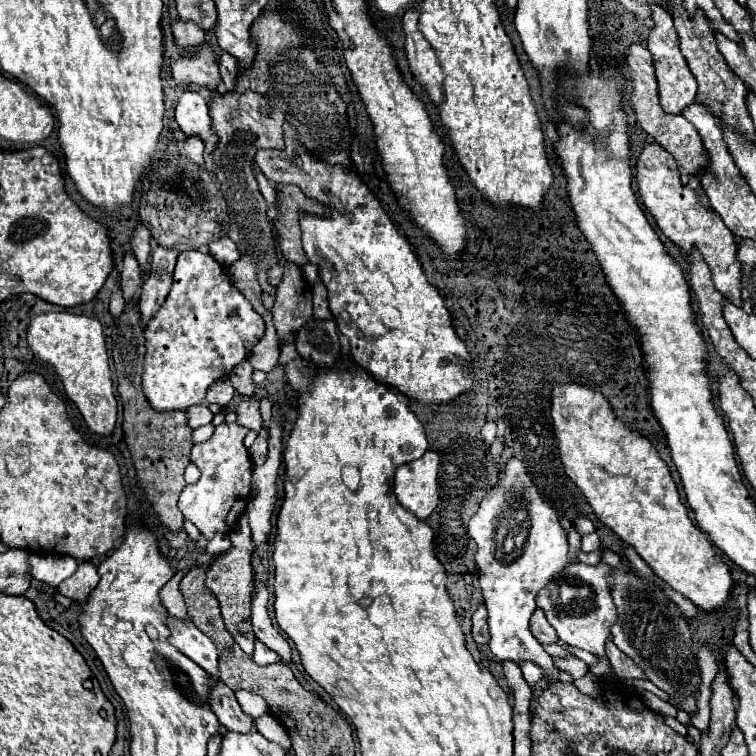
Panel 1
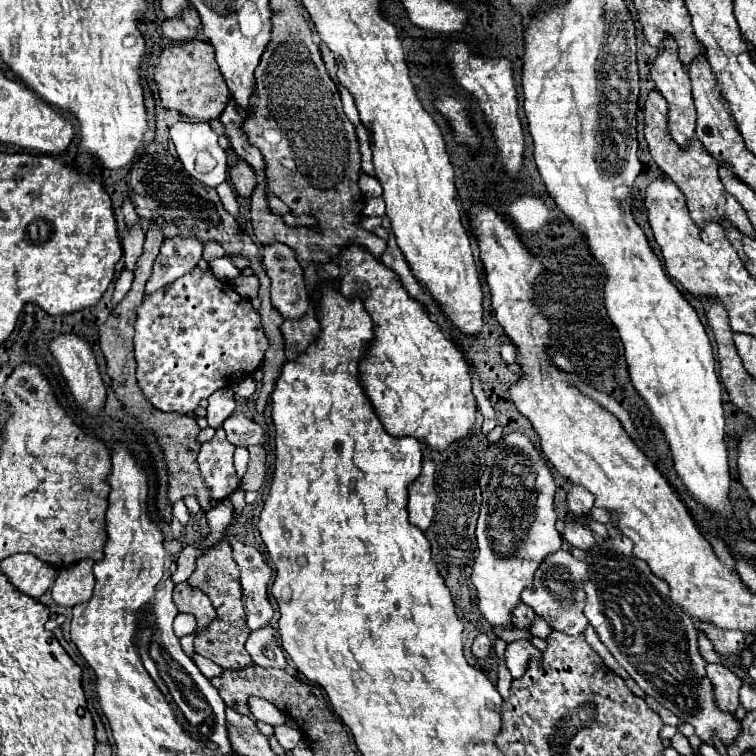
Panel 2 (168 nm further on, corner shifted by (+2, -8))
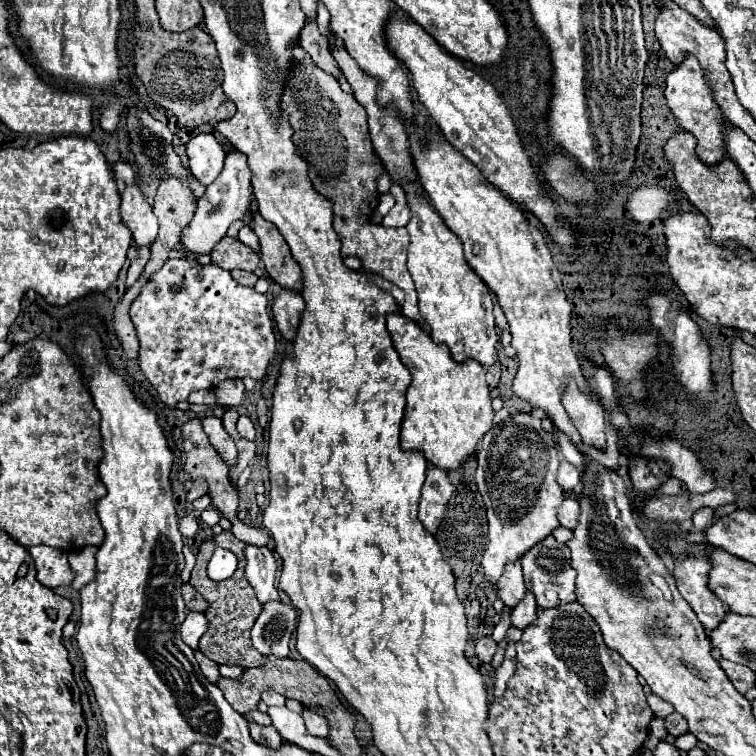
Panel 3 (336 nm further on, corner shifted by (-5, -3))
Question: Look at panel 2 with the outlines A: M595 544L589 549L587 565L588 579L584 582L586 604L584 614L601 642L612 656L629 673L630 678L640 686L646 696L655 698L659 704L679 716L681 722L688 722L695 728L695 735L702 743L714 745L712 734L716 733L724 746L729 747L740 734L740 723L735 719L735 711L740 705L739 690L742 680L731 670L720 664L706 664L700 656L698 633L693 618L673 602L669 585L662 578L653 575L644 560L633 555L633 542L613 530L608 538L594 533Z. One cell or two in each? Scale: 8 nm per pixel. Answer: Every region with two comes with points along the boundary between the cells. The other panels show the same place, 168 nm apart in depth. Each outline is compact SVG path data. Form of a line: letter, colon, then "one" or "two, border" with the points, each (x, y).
A: two, border (706, 664), (705, 673), (712, 685), (715, 705), (733, 714)

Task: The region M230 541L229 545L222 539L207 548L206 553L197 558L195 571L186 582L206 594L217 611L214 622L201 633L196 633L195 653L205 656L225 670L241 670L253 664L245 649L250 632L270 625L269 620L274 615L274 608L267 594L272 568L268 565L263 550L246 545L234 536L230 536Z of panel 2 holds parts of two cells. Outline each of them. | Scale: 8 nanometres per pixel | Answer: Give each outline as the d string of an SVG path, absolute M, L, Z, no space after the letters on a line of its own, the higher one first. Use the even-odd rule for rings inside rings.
M230 536L230 541L234 561L241 571L242 603L247 627L250 632L256 632L270 625L269 620L274 615L274 608L267 594L272 568L268 565L263 550L246 545L234 536Z
M222 539L207 548L206 553L197 558L195 571L186 582L206 594L217 611L217 618L214 618L214 622L201 633L196 633L195 653L205 656L225 670L241 670L253 664L245 649L245 642L250 631L242 603L241 571L238 569L237 562L234 561L232 546L227 543L225 539Z

